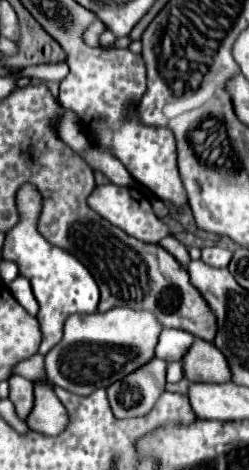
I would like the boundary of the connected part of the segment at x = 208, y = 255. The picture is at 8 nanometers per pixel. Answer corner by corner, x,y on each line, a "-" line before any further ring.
220,246
202,248
202,260
206,260
206,264
214,264
218,268
224,268
232,260
232,252
226,248
220,248

